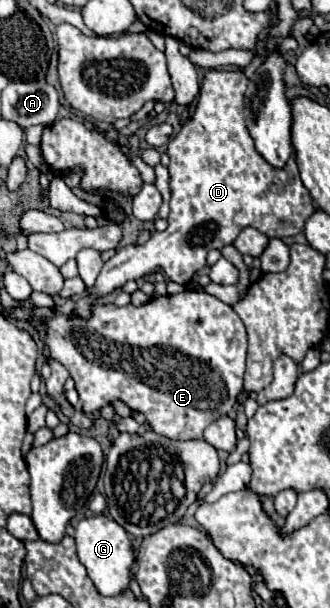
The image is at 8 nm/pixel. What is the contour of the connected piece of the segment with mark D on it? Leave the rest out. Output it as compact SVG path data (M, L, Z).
M210 70L204 76L198 102L194 106L192 118L182 124L182 130L174 140L168 144L168 156L170 156L170 214L168 214L168 228L164 232L154 232L152 238L146 244L130 244L124 248L118 248L116 254L104 264L102 272L98 274L94 286L90 286L86 292L88 296L80 298L72 310L78 318L90 318L92 306L98 298L112 294L114 290L122 288L128 280L138 280L144 274L150 274L154 270L164 270L166 276L172 282L188 284L192 274L200 272L206 266L206 254L212 248L224 248L236 240L240 230L252 226L266 234L268 238L288 238L296 236L304 230L304 222L314 212L312 198L306 190L306 186L300 180L296 160L290 158L284 170L272 168L266 164L260 154L254 150L254 142L246 130L244 124L244 94L246 94L248 78L242 70Z

